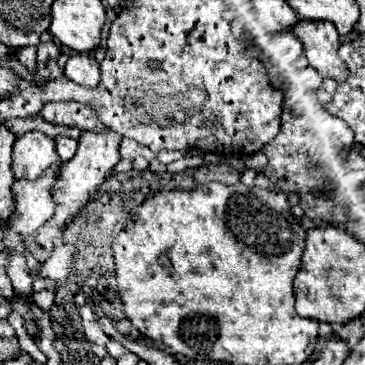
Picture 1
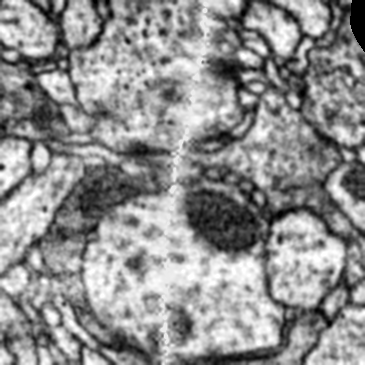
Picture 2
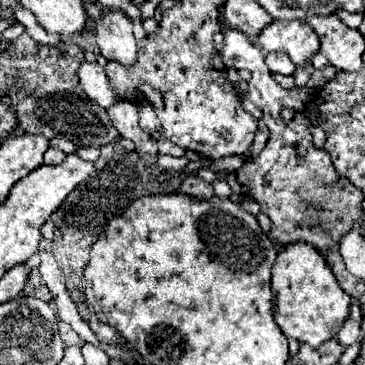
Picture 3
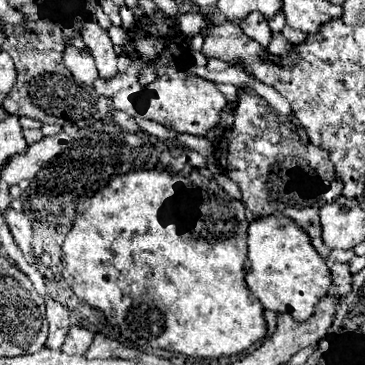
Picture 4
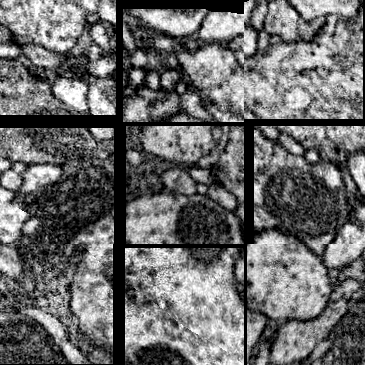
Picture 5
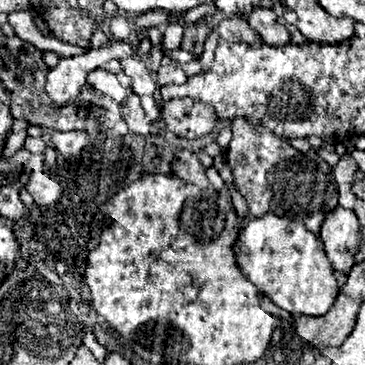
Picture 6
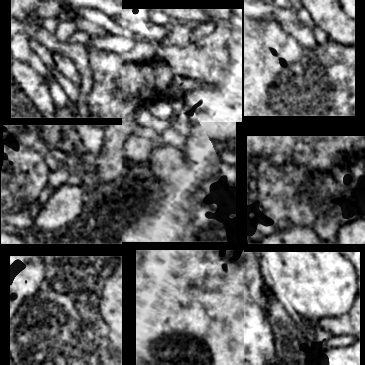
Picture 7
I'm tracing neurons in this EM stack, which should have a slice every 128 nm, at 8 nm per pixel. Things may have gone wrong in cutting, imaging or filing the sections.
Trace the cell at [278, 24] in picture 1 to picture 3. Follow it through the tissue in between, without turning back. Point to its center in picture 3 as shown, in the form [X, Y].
[240, 11]

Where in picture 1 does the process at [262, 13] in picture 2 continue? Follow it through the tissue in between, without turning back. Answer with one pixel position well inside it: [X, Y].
[319, 39]

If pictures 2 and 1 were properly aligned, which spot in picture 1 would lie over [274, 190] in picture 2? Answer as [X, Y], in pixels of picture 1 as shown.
[305, 204]

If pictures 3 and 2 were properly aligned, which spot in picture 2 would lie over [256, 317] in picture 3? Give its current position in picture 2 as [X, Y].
[253, 291]

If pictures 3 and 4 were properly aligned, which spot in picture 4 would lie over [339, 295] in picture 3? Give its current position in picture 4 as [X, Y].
[317, 264]

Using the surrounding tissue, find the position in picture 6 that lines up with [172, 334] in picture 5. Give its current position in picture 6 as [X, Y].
[176, 309]

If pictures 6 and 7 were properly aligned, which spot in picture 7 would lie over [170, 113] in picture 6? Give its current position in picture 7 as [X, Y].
[190, 140]

